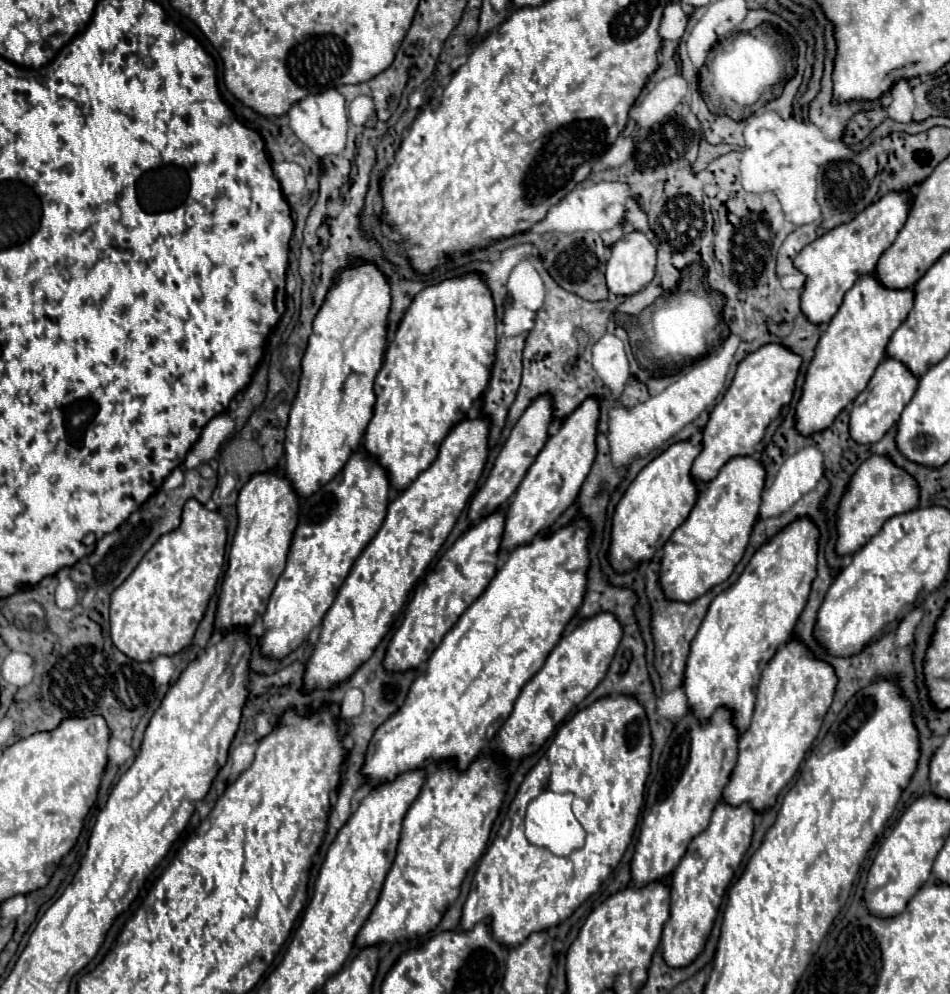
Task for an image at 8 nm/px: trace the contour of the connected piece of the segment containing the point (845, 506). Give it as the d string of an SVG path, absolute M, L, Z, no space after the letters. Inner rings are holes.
M879 454L869 456L853 474L849 490L841 500L837 516L837 530L839 530L837 552L839 554L857 552L881 530L881 524L885 524L887 518L901 512L909 512L915 506L917 506L917 484L913 484L913 476L909 476L909 472L905 472L903 468L895 466L889 456Z

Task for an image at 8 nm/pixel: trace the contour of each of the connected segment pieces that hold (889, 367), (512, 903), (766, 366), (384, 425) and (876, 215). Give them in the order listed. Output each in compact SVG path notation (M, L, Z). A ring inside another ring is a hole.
M885 358L877 366L877 370L875 370L873 378L869 380L867 388L853 402L851 422L849 422L851 438L859 444L879 442L883 438L883 434L897 424L905 404L911 400L913 392L917 390L917 382L919 382L917 376L903 362L899 362L895 358Z
M629 694L599 698L591 706L579 710L569 722L565 722L553 736L547 752L525 777L509 806L509 812L501 828L497 830L495 840L483 854L477 872L473 876L473 888L463 906L461 928L469 930L479 920L493 916L491 922L493 938L499 940L501 944L517 946L529 934L547 930L563 922L567 916L573 914L573 910L583 900L587 900L593 892L597 892L601 882L611 874L611 868L617 866L617 862L621 860L633 838L637 816L644 806L645 782L651 764L651 744L653 738L645 706L635 696ZM546 790L571 792L575 796L573 812L577 812L579 822L587 832L587 842L569 856L555 856L547 848L533 846L525 836L525 810L532 799Z
M765 344L739 362L729 390L711 412L703 430L703 450L691 468L697 482L713 480L733 456L759 456L763 452L783 422L781 410L793 400L801 364L801 356L789 352L789 348L781 348L781 344Z
M477 272L455 276L439 284L423 288L407 308L393 342L387 348L383 368L375 378L375 408L373 418L365 432L363 448L385 466L389 480L395 488L407 488L437 456L437 448L447 432L465 418L473 402L483 394L489 384L491 366L495 360L497 344L497 316L495 304L485 280Z
M911 190L887 192L881 200L859 212L851 222L829 230L825 236L819 236L797 254L793 264L807 276L801 294L801 310L809 322L825 324L837 314L837 308L843 304L845 292L853 288L859 276L873 272L881 254L893 244L911 212L911 206Z

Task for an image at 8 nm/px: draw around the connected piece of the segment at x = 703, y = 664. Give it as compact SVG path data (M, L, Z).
M799 516L769 538L749 560L739 580L713 598L707 616L691 642L685 668L685 692L697 718L707 720L715 708L733 708L739 732L749 726L757 680L777 648L793 634L817 576L819 528L809 516Z

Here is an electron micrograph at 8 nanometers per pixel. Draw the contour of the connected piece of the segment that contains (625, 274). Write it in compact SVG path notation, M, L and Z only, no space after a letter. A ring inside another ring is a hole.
M629 232L613 244L607 262L607 286L617 296L631 296L643 290L655 274L655 246L643 232Z

